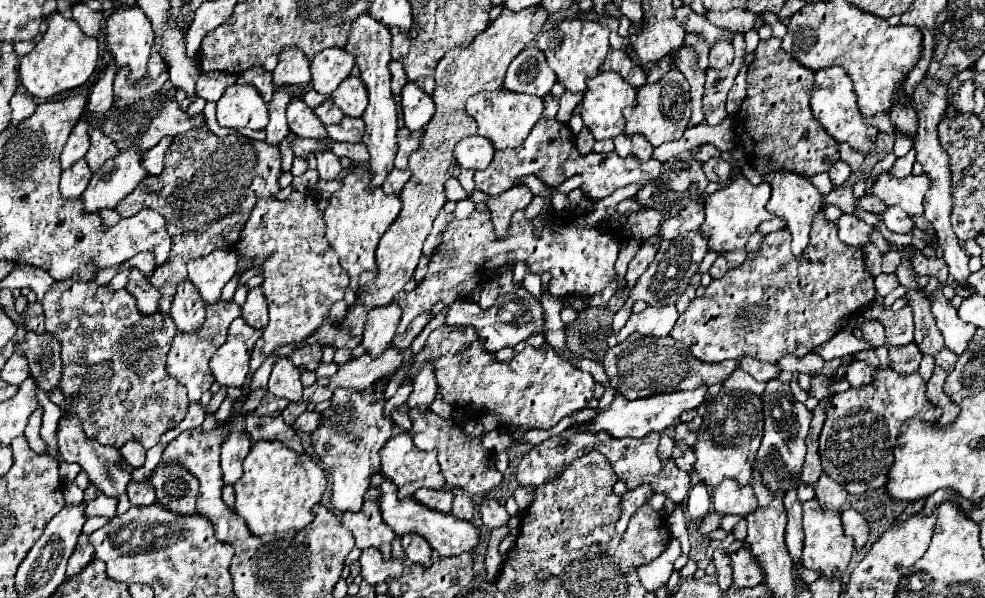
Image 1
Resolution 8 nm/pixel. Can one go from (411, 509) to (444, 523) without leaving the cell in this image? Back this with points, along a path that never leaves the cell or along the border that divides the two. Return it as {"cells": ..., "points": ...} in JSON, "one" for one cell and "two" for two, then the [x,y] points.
{"cells":"one","points":[[428,516]]}

